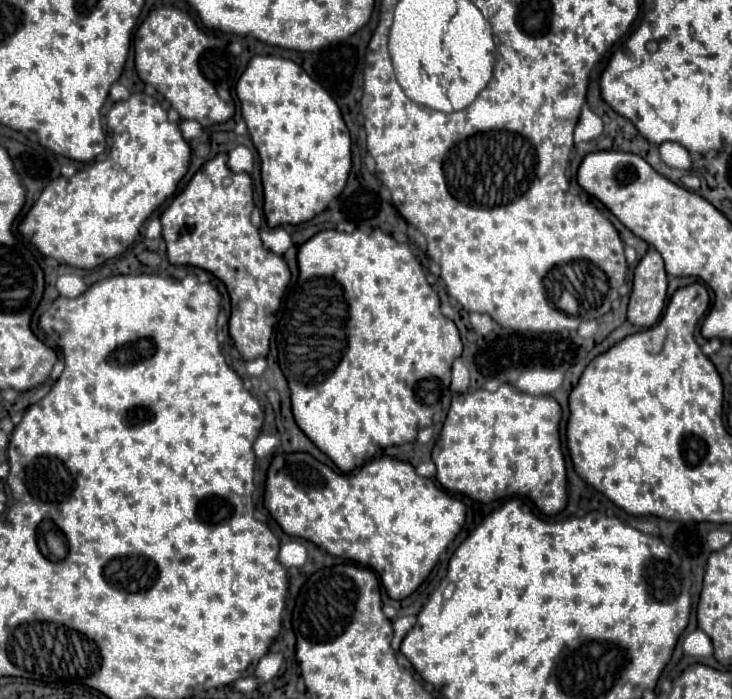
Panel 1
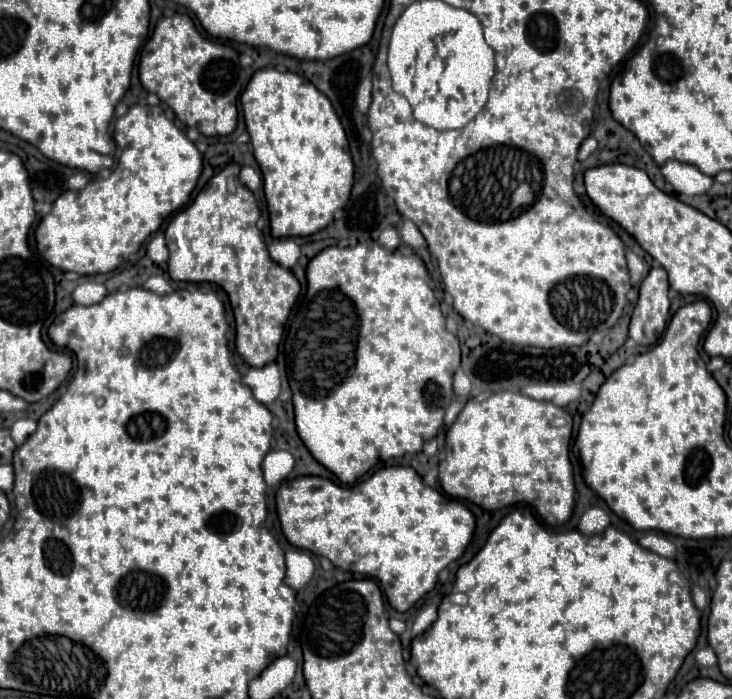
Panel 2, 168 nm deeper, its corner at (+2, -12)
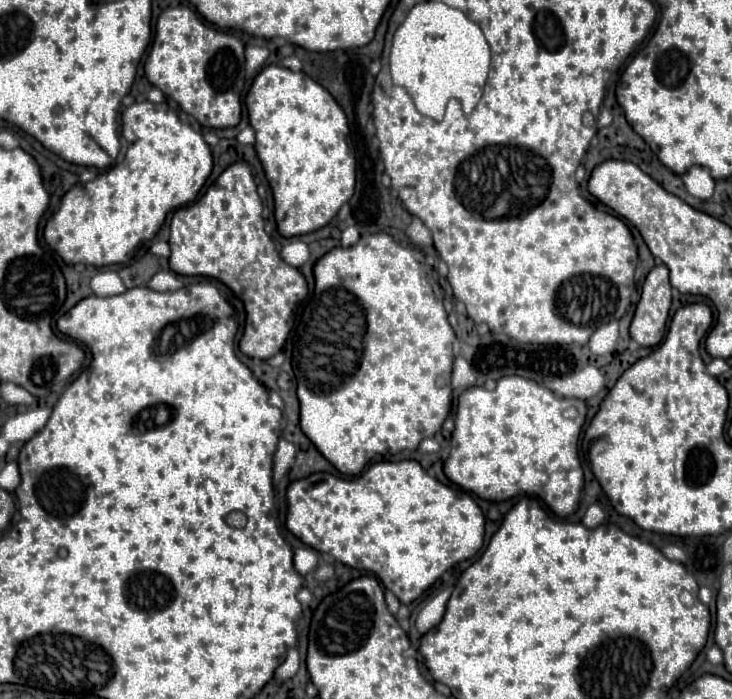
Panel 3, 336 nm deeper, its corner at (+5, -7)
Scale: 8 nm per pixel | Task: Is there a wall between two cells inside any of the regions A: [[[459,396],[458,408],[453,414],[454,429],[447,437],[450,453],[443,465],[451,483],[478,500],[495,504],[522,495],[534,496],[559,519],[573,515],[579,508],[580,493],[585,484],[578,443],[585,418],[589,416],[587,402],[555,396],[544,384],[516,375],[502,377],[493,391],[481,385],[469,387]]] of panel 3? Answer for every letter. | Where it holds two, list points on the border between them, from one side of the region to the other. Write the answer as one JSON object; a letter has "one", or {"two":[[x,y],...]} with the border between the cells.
{"A":"one"}

